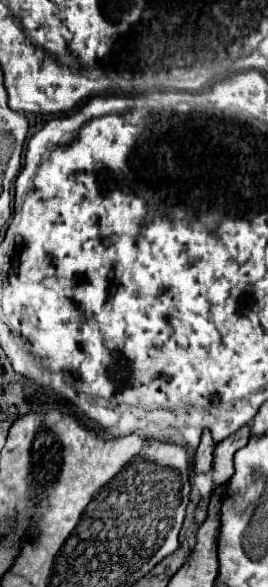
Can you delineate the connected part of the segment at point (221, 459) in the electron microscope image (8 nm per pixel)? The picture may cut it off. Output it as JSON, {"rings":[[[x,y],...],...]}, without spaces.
{"rings":[[[244,425],[236,433],[232,433],[230,437],[226,437],[224,441],[220,441],[216,445],[216,451],[214,451],[214,489],[218,485],[224,485],[230,481],[230,477],[234,475],[234,453],[238,449],[246,447],[248,439],[250,439],[250,427]]]}

